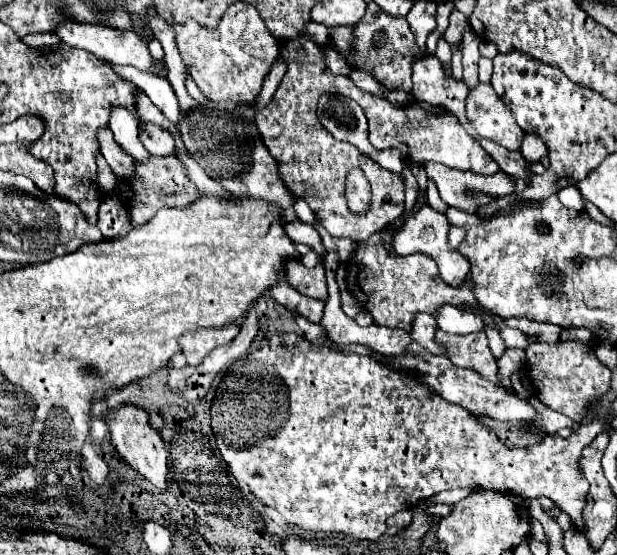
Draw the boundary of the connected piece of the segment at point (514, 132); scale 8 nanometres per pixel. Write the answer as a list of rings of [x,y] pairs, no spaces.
[[[479,83],[469,91],[465,111],[481,139],[495,141],[509,151],[521,149],[525,131],[513,121],[513,115],[489,83]]]

